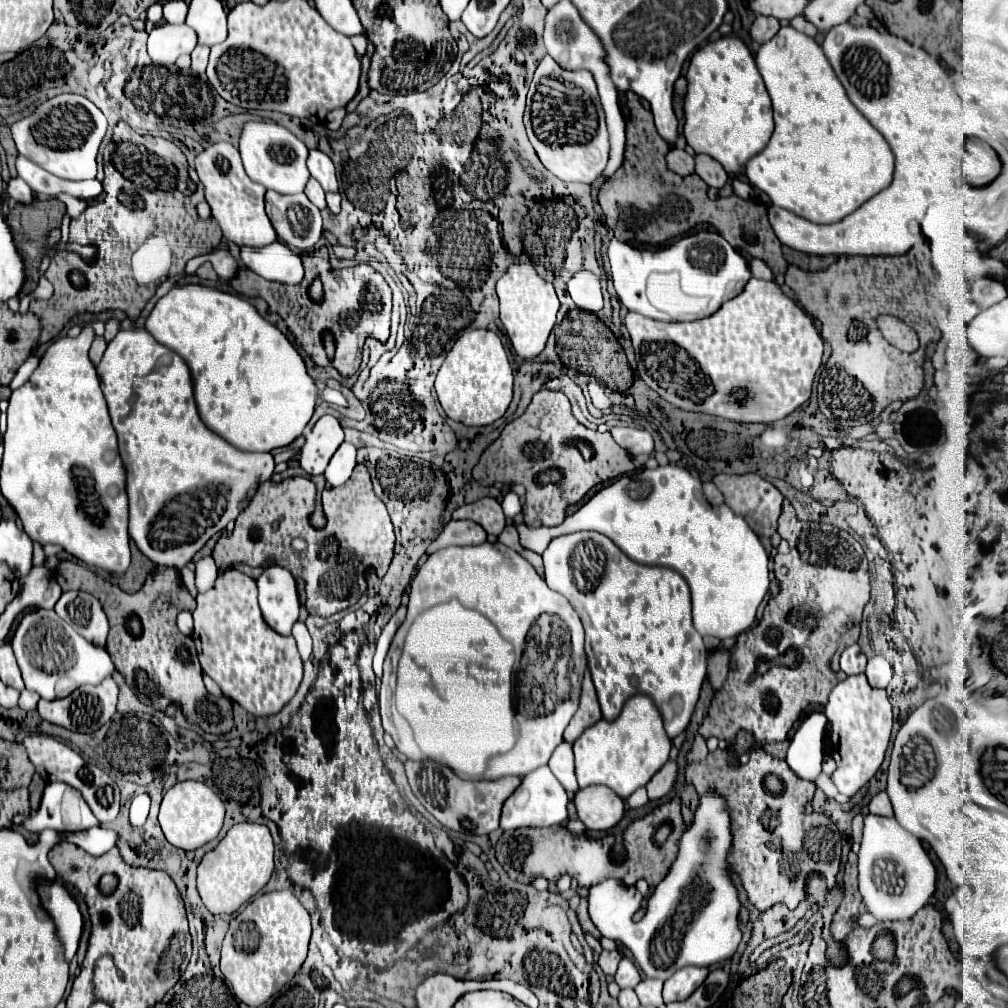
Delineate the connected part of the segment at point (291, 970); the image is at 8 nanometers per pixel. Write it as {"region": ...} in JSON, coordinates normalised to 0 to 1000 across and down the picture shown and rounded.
{"region":[[[286,882],[262,886],[228,914],[228,922],[220,936],[220,967],[240,995],[256,999],[290,973],[304,951],[306,934],[308,908],[294,888]]]}

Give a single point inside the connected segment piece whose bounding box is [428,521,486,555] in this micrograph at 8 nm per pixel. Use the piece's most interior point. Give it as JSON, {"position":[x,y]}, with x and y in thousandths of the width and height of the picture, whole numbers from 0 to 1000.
{"position":[452,528]}

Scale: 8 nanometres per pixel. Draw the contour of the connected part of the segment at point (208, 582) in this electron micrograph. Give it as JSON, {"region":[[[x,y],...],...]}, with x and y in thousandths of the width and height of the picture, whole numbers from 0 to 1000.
{"region":[[[202,553],[194,559],[194,582],[196,586],[206,586],[216,572],[216,564],[210,553]]]}

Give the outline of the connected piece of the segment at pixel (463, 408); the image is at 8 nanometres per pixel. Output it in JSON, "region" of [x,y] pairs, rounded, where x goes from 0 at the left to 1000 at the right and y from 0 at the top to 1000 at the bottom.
{"region":[[[460,328],[446,350],[442,352],[435,374],[433,374],[433,390],[438,406],[450,418],[460,422],[488,422],[496,416],[506,398],[508,398],[508,380],[510,370],[504,360],[498,338],[488,328]]]}

